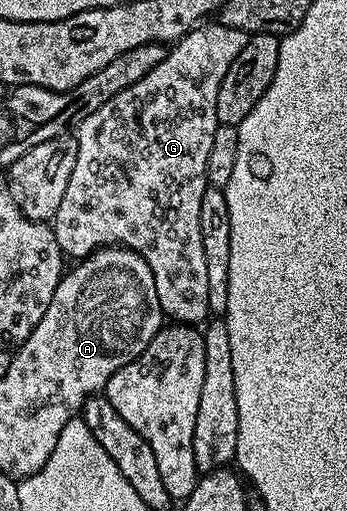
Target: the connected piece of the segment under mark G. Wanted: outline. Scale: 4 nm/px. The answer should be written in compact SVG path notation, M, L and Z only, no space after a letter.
M203 22L174 41L165 59L157 62L141 82L113 94L101 110L93 110L77 129L77 166L69 174L65 198L53 221L57 246L64 257L90 256L96 248L122 246L142 252L155 275L157 298L168 321L198 325L209 313L209 274L201 238L201 198L208 188L207 163L213 134L219 125L217 90L233 58L245 50L248 33L218 22Z

